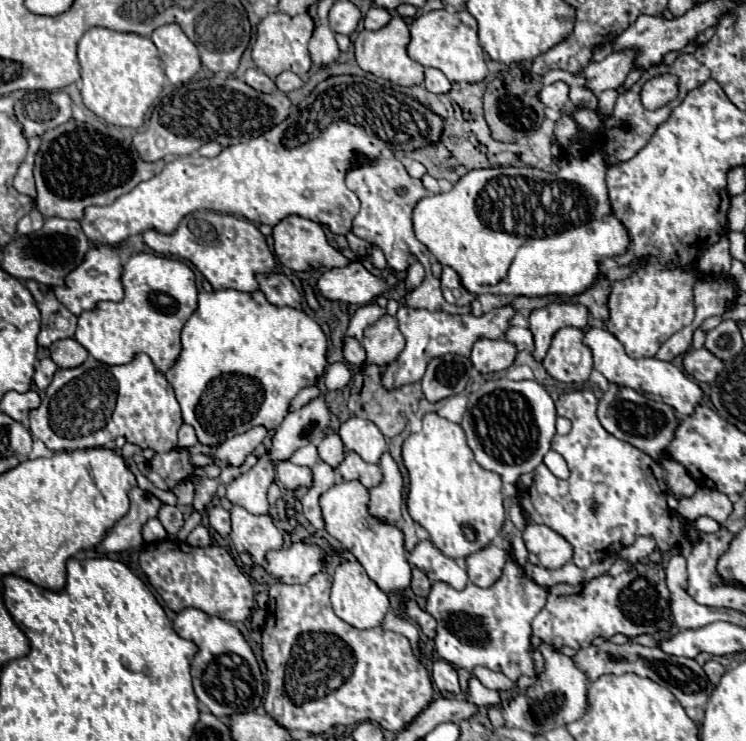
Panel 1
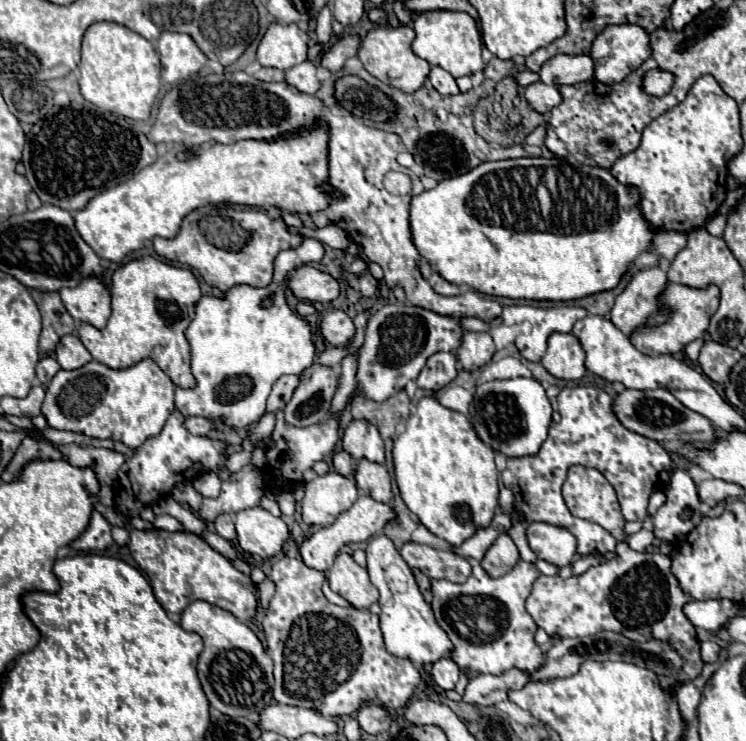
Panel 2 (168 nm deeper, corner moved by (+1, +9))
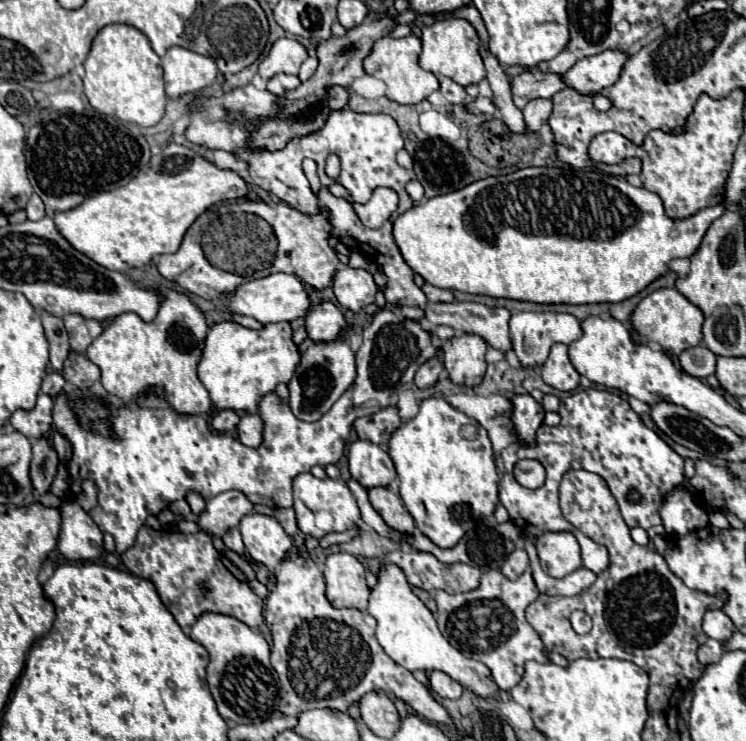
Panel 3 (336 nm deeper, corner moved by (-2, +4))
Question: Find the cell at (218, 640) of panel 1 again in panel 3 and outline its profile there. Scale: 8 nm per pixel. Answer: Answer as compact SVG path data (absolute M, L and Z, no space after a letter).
M203 613L193 623L189 637L201 643L209 653L207 683L223 719L235 723L261 723L279 715L279 677L269 663L269 645L259 631L249 629L231 615Z

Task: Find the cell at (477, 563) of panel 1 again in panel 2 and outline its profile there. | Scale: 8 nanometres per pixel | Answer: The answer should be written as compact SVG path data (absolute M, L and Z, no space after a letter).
M500 534L500 538L496 540L496 546L488 550L488 554L480 564L492 578L498 578L498 576L504 576L508 570L512 570L518 560L520 560L520 554L512 538L508 534Z

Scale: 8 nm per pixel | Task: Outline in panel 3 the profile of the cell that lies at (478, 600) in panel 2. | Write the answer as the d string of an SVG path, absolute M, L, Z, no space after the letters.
M487 571L481 575L479 587L473 591L449 595L439 589L435 593L437 625L455 649L491 669L491 679L499 689L511 691L515 683L523 679L523 667L527 661L549 663L539 633L525 619L525 609L537 599L537 595L539 591L531 571L525 571L515 581L503 577L499 571Z

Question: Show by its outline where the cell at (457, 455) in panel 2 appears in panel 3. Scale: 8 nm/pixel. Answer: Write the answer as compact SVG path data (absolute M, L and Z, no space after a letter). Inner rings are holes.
M429 397L421 403L419 413L415 419L403 423L393 437L389 439L389 455L395 463L397 475L399 475L399 495L407 507L407 511L413 515L417 521L417 527L423 535L427 535L435 545L439 547L455 547L459 539L475 527L477 521L485 521L495 513L495 507L499 505L499 493L497 493L497 467L495 467L495 457L491 449L489 435L475 419L469 419L465 413L453 409L443 397ZM465 425L475 425L477 435L475 437L465 437L463 427Z

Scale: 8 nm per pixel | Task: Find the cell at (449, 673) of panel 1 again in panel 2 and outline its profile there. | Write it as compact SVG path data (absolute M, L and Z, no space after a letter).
M442 658L434 662L432 666L432 680L442 688L442 690L454 690L456 682L460 678L460 668L454 660Z

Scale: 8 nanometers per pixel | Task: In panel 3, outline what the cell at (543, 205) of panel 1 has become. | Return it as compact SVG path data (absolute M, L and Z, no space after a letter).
M527 167L507 175L479 179L463 189L431 197L401 213L393 221L393 237L407 265L427 283L441 289L545 305L619 303L643 291L653 279L663 275L671 259L691 257L709 225L727 209L725 203L719 203L701 209L689 219L673 221L665 215L659 195L643 187L633 187L601 171L579 169L577 191L573 185L575 177L577 173L573 169Z

